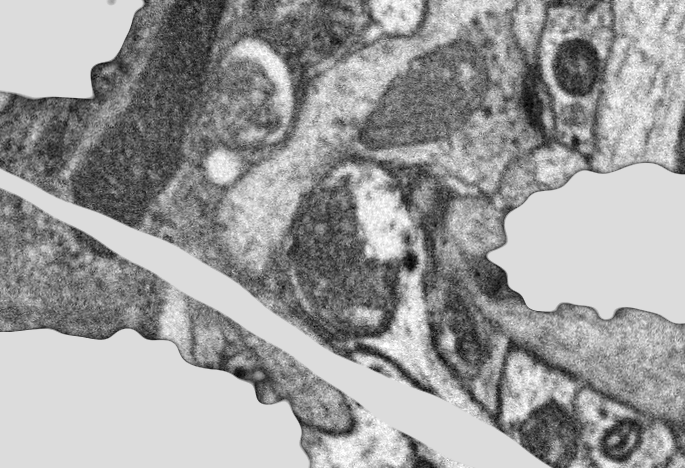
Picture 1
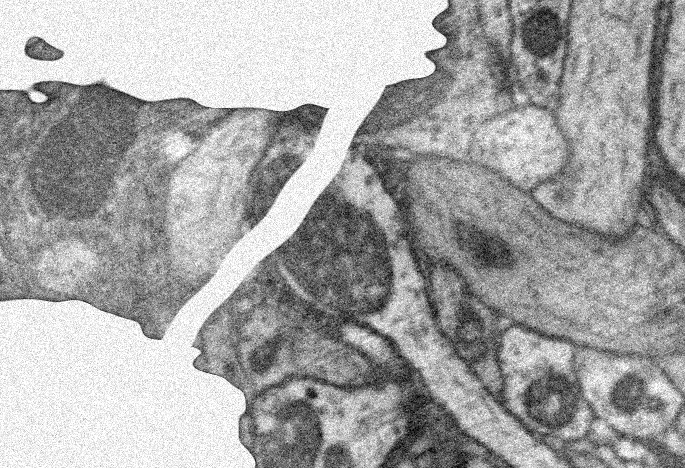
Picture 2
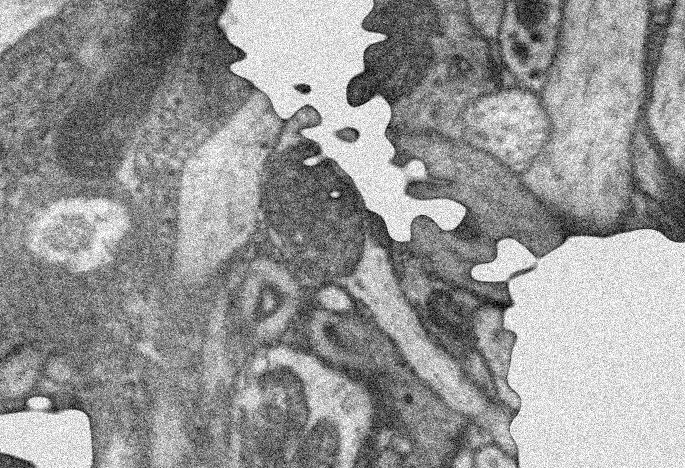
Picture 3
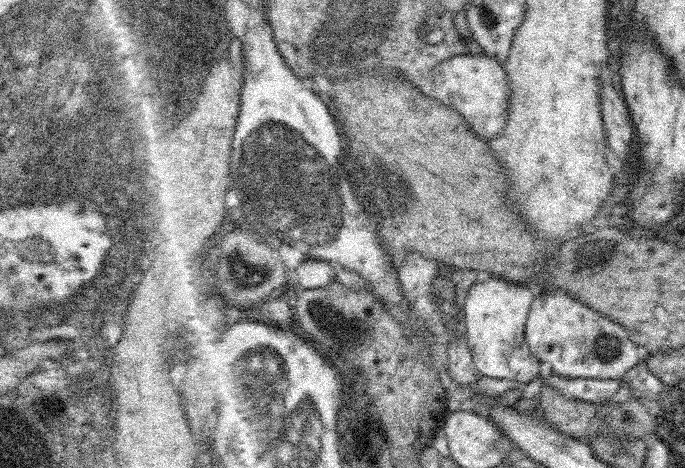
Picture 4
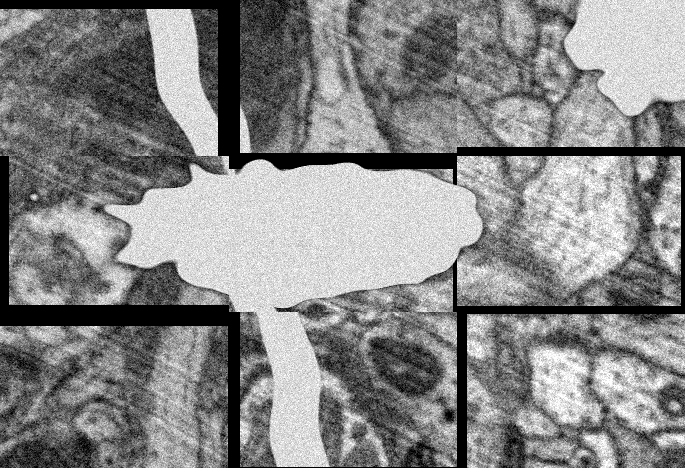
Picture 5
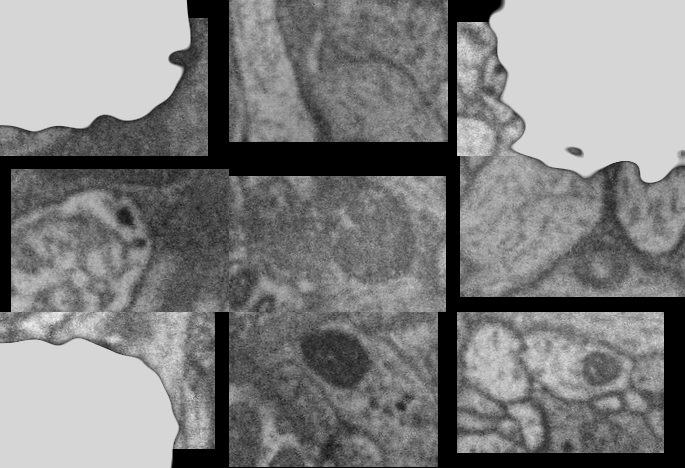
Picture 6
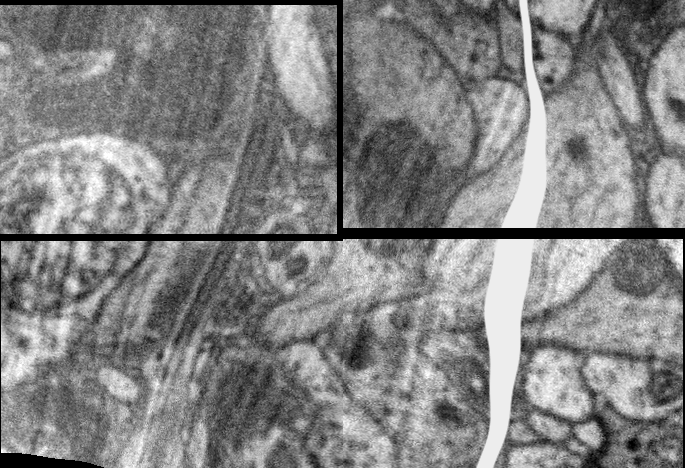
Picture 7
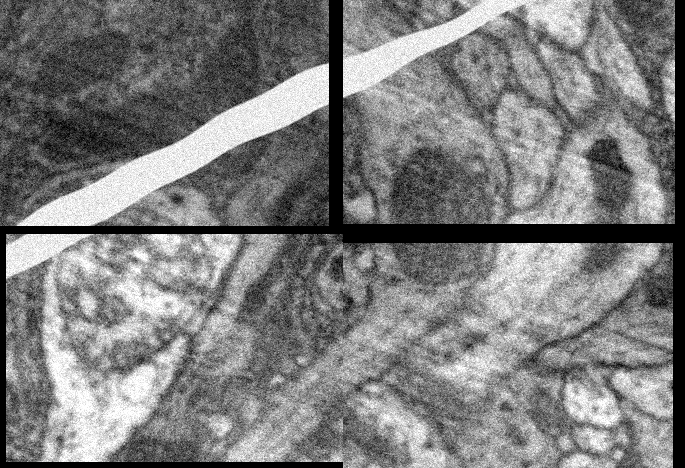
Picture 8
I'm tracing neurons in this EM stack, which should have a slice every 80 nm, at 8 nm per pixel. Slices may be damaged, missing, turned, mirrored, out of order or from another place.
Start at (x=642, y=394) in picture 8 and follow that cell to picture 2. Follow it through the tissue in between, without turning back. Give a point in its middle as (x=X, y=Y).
(x=637, y=400)

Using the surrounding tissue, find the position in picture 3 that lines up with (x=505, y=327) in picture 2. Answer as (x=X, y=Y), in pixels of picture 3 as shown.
(x=476, y=300)

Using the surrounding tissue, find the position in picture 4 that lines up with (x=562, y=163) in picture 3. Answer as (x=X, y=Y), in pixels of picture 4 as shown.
(x=539, y=135)

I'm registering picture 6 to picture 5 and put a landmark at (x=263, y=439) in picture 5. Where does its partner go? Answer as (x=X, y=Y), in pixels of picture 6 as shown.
(x=234, y=421)

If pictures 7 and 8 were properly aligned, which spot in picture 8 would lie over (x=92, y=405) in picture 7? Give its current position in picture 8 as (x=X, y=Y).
(x=169, y=452)

